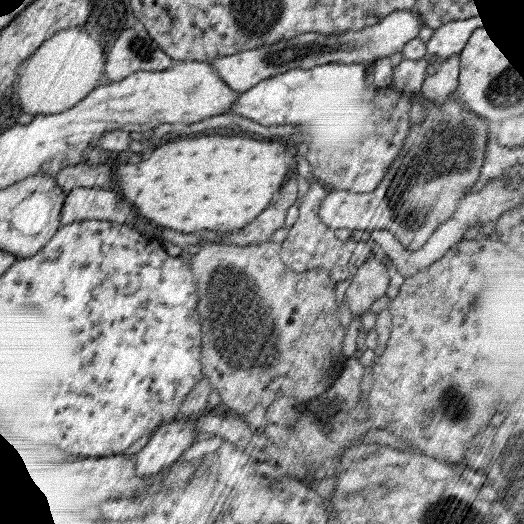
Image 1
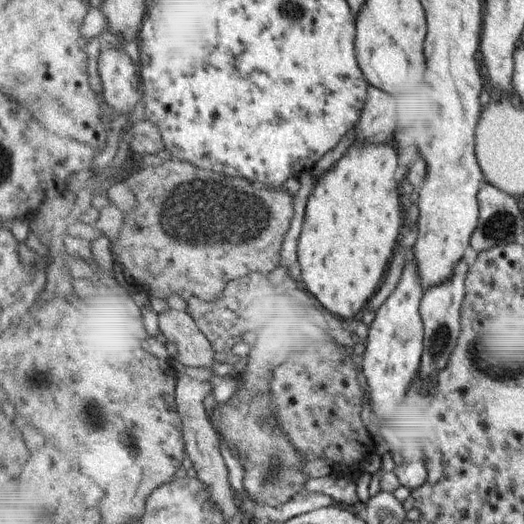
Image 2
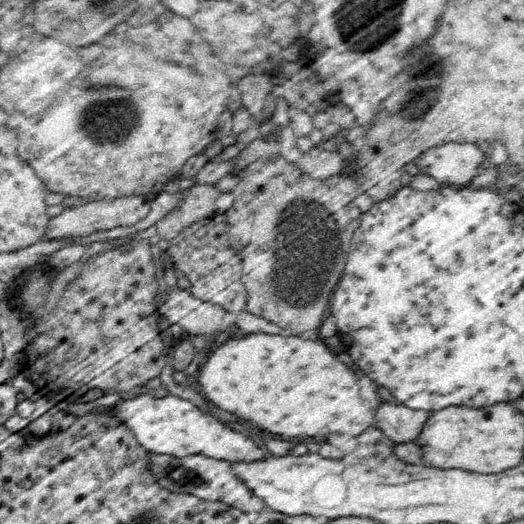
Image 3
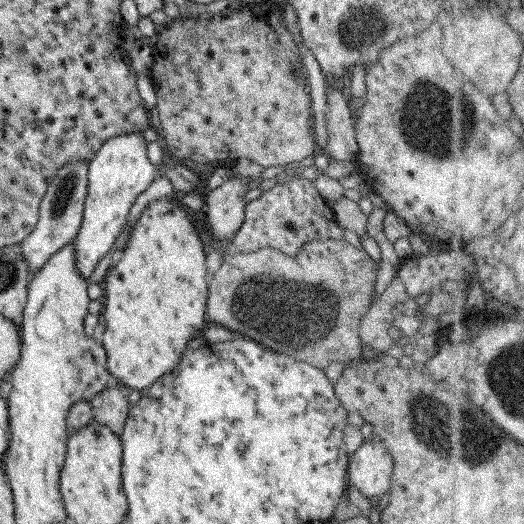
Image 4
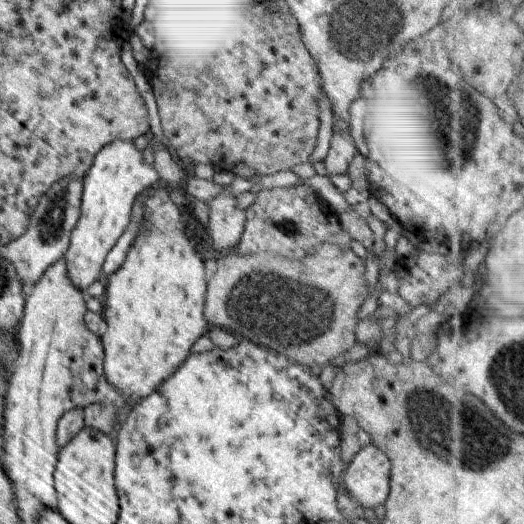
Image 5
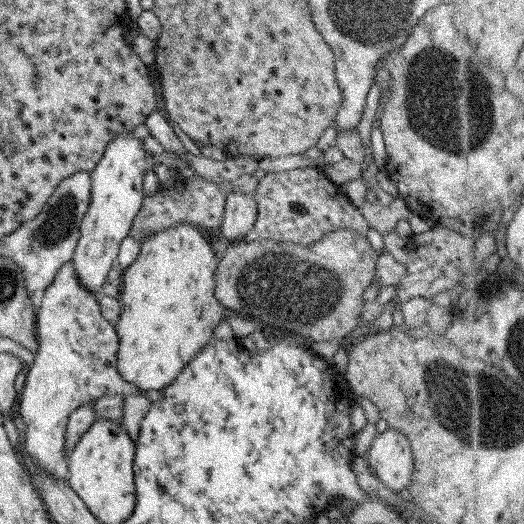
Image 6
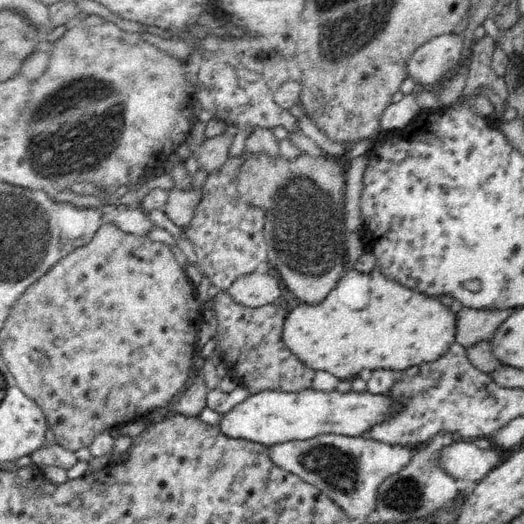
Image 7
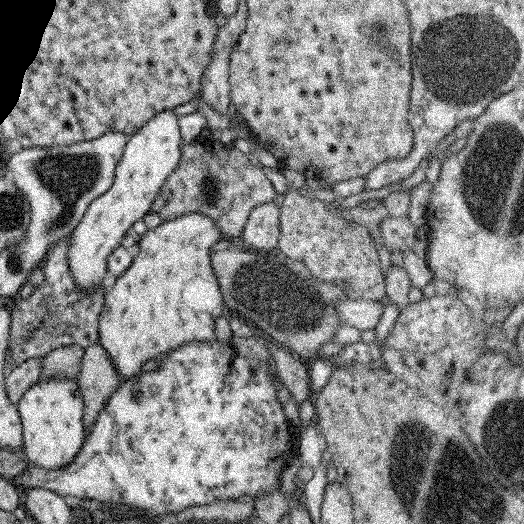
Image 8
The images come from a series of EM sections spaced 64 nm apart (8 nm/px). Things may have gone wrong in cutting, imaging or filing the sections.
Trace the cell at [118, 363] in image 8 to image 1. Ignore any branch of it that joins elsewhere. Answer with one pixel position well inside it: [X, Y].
[207, 182]

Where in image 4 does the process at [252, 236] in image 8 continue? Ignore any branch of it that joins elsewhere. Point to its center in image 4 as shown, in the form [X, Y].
[225, 212]

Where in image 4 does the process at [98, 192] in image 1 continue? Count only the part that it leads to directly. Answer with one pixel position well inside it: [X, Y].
[110, 408]

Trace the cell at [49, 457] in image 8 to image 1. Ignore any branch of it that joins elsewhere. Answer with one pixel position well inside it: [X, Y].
[18, 219]

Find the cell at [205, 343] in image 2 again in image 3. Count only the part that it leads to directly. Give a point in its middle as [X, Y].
[200, 202]

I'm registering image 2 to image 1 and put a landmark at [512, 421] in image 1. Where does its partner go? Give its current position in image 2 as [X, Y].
[6, 424]

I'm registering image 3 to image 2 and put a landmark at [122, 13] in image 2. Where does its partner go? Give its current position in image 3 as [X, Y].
[509, 168]

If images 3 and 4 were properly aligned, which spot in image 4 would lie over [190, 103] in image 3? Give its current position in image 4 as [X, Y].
[444, 201]

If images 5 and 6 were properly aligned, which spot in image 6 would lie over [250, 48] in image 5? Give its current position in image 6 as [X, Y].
[256, 30]

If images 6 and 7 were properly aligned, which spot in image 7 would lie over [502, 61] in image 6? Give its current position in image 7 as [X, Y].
[17, 94]

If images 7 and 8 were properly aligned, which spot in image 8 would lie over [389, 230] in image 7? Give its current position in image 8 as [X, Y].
[230, 362]

